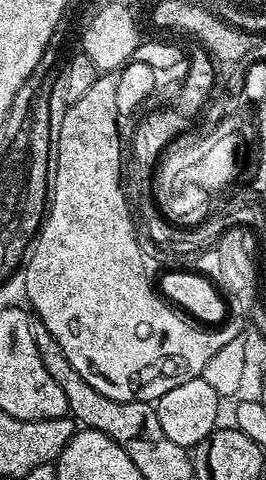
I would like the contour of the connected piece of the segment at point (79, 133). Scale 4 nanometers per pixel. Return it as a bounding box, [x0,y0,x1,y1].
[24,73,244,404]

